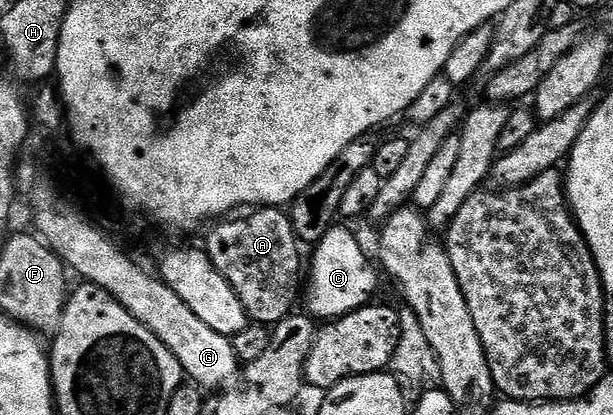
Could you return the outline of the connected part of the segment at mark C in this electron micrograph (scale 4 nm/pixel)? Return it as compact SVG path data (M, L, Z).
M336 223L313 248L312 267L310 269L309 266L308 284L304 289L304 305L306 301L309 309L307 312L313 318L322 318L319 319L322 321L337 320L369 304L378 285L378 277L357 237L341 225Z

